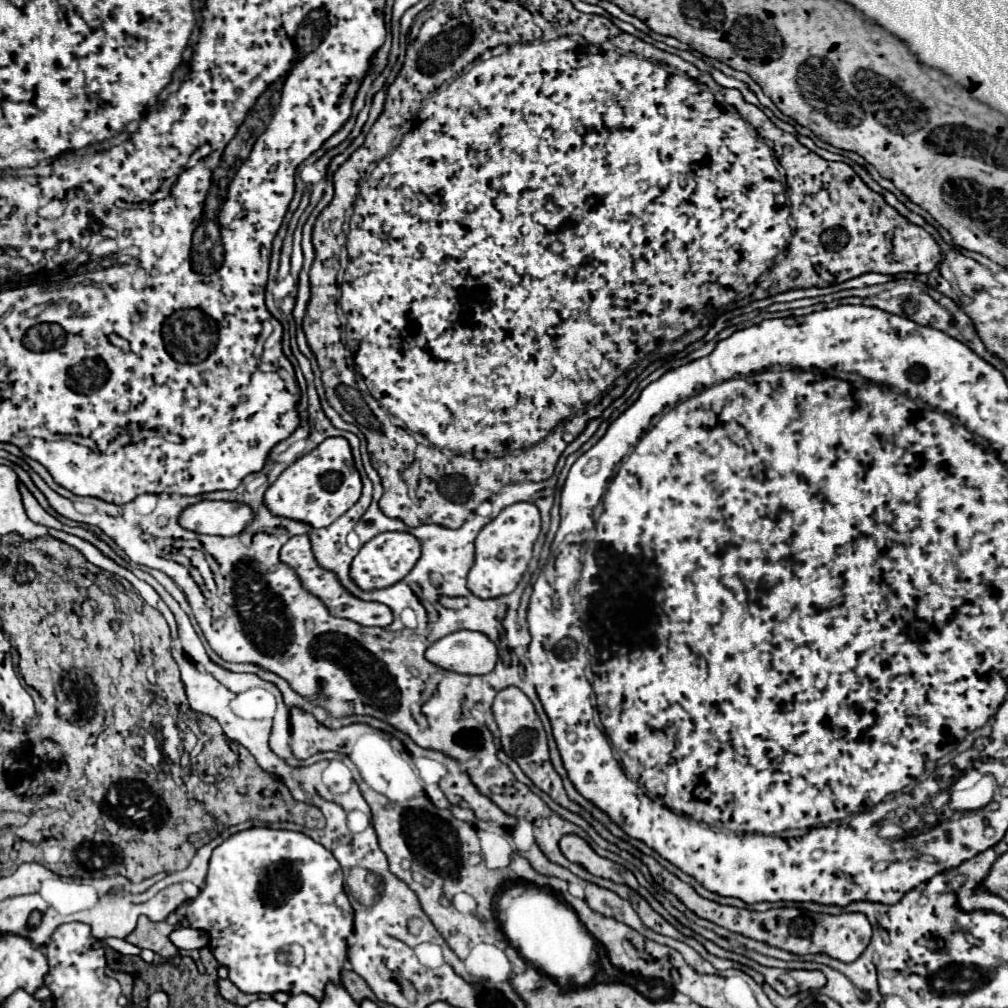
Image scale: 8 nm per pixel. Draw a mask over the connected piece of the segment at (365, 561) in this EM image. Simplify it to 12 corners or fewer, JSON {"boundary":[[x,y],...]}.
{"boundary":[[407,531],[379,533],[353,559],[365,591],[401,581],[421,557]]}

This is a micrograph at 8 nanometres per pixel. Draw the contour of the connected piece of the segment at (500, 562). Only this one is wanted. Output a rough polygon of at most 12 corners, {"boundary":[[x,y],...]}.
{"boundary":[[513,503],[475,539],[467,587],[511,593],[541,531],[533,503]]}

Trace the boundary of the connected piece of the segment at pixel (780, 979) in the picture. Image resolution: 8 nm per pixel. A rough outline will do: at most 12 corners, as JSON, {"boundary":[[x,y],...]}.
{"boundary":[[757,963],[765,981],[783,997],[821,989],[821,971],[773,969]]}

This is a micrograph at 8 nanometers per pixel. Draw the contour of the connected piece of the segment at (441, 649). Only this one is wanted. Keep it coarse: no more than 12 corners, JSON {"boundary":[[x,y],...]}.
{"boundary":[[465,629],[435,641],[425,657],[447,671],[485,675],[497,647]]}

